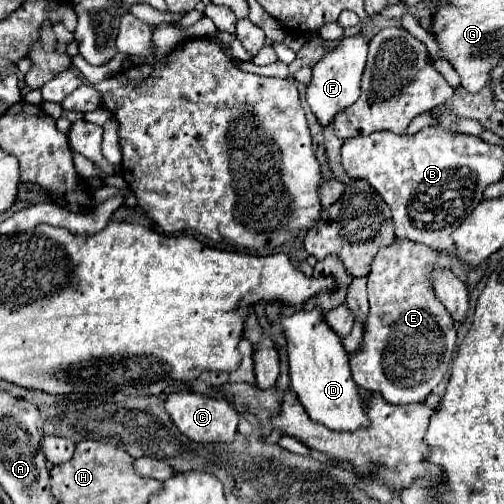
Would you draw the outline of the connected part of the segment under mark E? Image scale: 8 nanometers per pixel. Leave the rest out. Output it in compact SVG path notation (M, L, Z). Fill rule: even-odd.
M396 239L392 245L380 247L368 273L370 313L360 339L360 347L350 353L350 371L358 387L382 393L382 397L392 405L410 405L424 401L430 391L444 379L452 359L452 351L456 345L456 327L450 313L436 297L434 285L430 283L432 271L436 269L450 269L450 257L426 245L408 239Z

